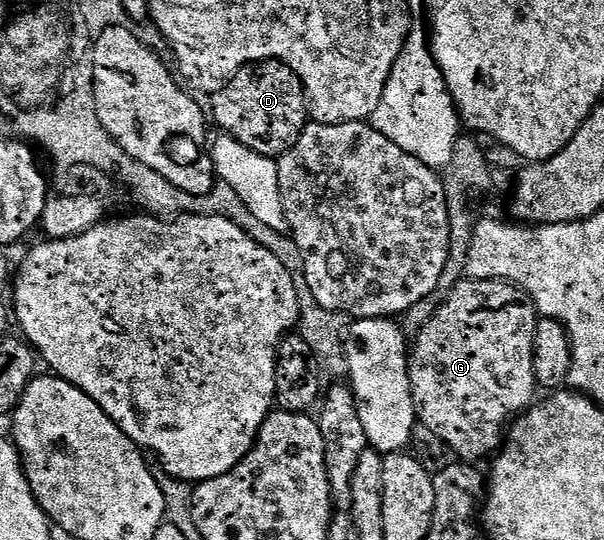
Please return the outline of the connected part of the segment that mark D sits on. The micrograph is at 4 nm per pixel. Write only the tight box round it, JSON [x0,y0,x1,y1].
[212,60,308,158]

